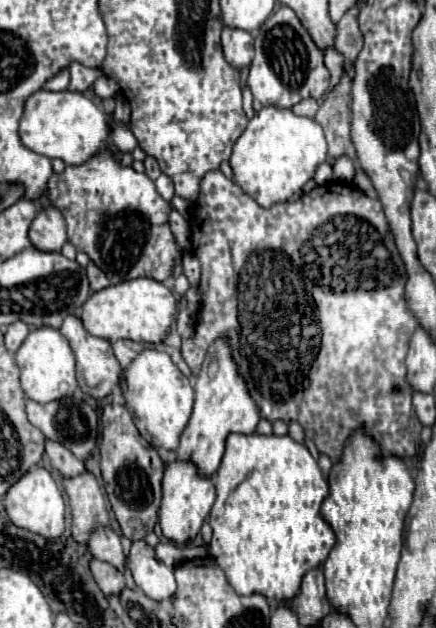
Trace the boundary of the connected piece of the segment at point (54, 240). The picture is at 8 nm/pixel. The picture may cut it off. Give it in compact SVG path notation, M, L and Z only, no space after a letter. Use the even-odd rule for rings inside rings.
M46 207L36 215L30 225L28 237L36 249L42 251L60 251L66 243L66 221L56 207Z

